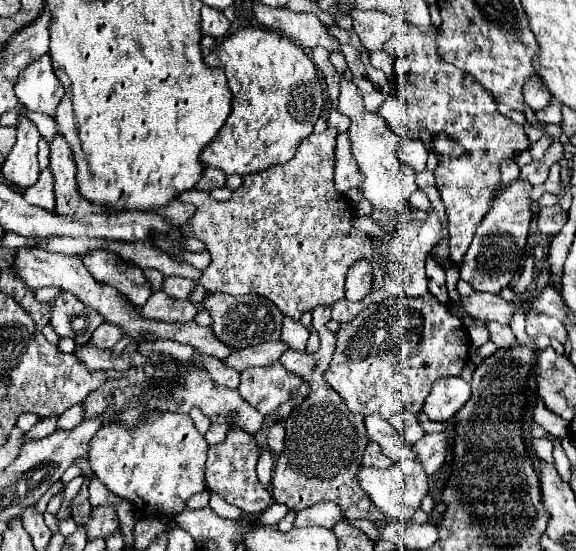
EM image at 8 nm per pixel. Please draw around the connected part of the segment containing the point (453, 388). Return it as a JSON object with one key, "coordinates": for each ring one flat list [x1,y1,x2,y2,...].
{"coordinates":[[446,377,434,383,424,403,424,413,430,421,450,421,470,399,470,383,462,377]]}

